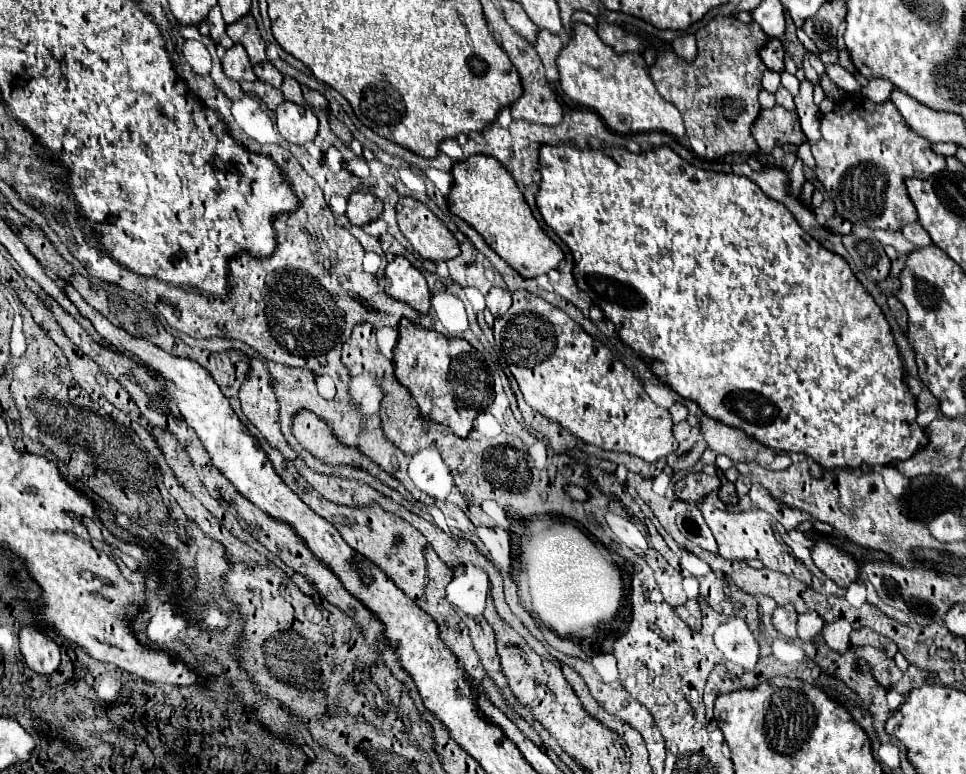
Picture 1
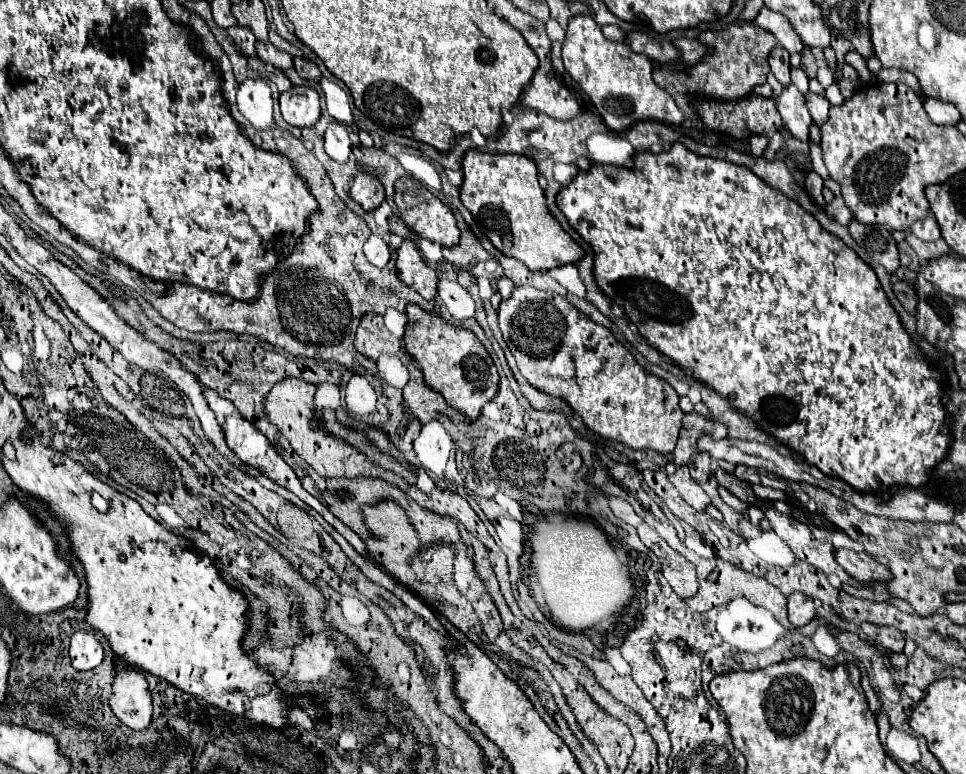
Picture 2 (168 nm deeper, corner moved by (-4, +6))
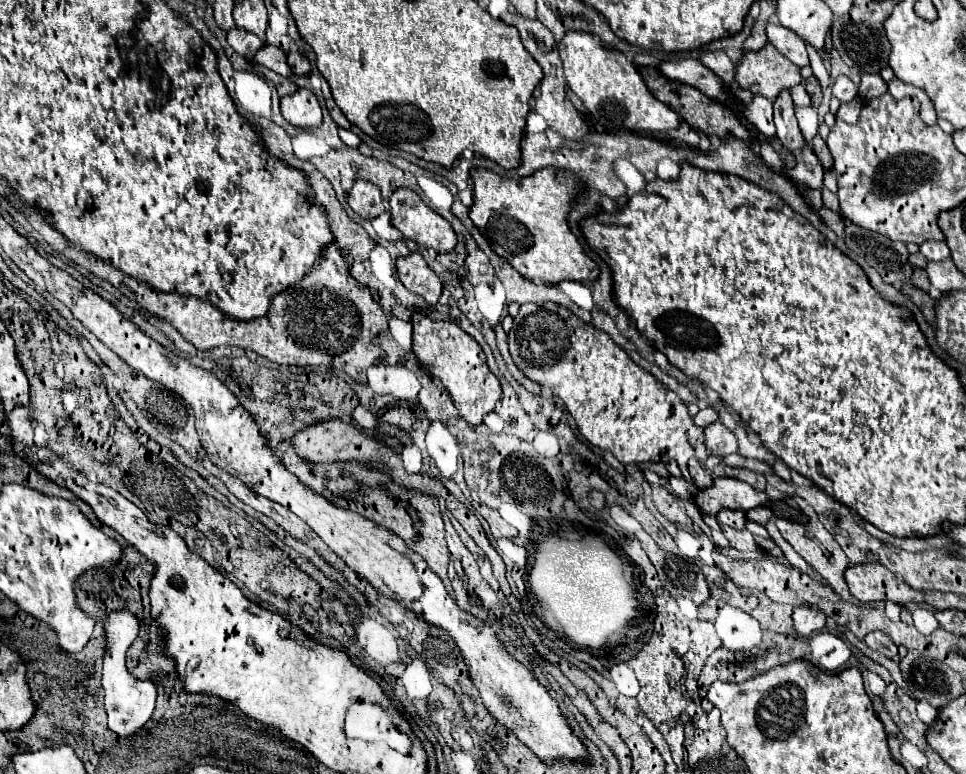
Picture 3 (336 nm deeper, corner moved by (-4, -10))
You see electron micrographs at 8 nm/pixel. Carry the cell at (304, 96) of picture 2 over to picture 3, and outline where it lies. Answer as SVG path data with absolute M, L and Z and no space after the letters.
M296 90L292 96L282 98L280 110L284 120L292 126L318 128L322 124L320 102L310 90Z

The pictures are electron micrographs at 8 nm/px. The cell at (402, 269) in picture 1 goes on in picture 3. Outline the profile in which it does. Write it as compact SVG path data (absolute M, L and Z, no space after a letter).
M418 252L400 256L396 260L396 270L400 282L408 292L422 296L430 306L438 304L438 298L442 294L442 282Z

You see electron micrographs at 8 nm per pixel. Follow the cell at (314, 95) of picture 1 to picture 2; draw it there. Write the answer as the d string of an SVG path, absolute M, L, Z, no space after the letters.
M294 58L294 68L306 80L320 80L318 66L314 62L310 62L308 58Z

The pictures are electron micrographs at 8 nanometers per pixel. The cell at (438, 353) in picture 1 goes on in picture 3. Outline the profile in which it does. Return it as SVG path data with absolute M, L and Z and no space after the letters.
M414 312L412 324L414 324L412 352L416 354L418 362L432 374L432 378L438 378L444 384L460 416L470 426L482 424L482 418L488 412L492 412L496 402L500 400L502 390L498 378L490 372L486 364L486 356L480 344L470 334L462 332L454 322L434 322L428 316Z

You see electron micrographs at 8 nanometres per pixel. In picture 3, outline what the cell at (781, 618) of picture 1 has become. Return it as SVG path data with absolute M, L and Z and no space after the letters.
M810 606L794 608L792 620L794 620L794 628L800 636L810 636L824 628L824 612L812 610Z

